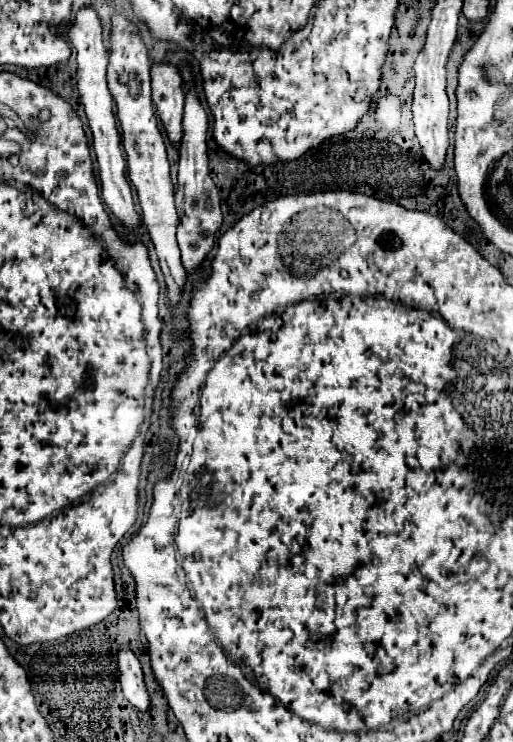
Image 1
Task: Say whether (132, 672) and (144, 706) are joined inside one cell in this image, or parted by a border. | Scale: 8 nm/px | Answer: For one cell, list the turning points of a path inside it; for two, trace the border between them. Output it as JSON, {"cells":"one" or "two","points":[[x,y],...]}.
{"cells":"one","points":[[136,698]]}

